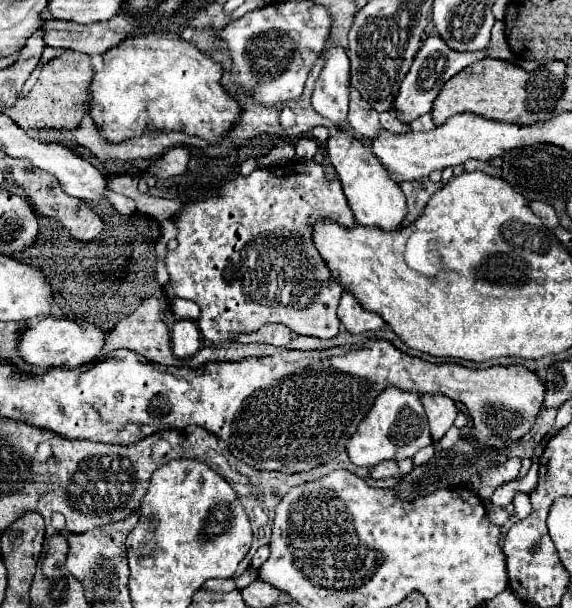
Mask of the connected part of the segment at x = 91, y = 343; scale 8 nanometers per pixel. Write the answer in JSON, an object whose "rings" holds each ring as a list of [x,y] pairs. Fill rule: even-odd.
{"rings":[[[42,318],[28,326],[24,338],[18,342],[20,356],[38,368],[78,368],[82,364],[92,364],[102,358],[102,346],[106,340],[106,332],[96,328],[94,324],[81,326],[68,318]]]}

